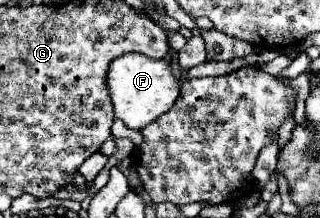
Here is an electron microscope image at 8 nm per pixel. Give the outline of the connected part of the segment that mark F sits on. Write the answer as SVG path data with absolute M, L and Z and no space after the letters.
M126 53L124 57L114 59L108 69L108 91L116 117L122 119L130 129L142 129L172 109L180 95L180 81L174 77L170 61Z

